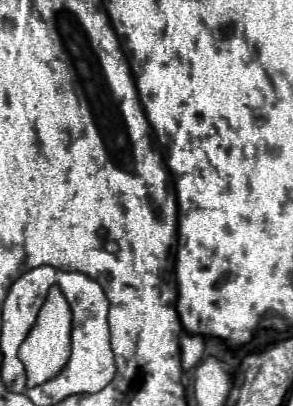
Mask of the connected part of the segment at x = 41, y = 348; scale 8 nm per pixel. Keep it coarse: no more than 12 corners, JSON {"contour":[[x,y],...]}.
{"contour":[[58,285],[18,349],[27,387],[70,359],[70,305]]}

